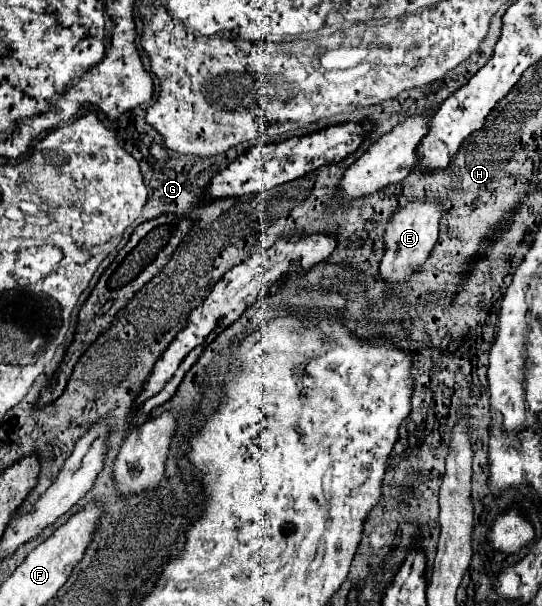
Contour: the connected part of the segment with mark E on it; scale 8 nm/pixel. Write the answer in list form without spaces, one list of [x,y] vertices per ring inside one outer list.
[[[414,199],[406,203],[404,207],[398,207],[384,231],[384,257],[380,261],[380,273],[388,287],[392,287],[398,281],[404,281],[408,275],[416,273],[418,267],[428,259],[436,239],[438,239],[438,225],[444,215],[442,203],[436,201],[420,201]]]

